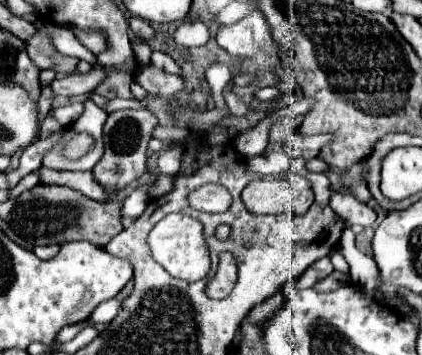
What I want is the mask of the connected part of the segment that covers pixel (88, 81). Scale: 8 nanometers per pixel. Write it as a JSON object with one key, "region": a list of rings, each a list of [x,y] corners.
{"region":[[[93,63],[91,71],[87,71],[87,73],[69,73],[63,79],[55,79],[51,83],[51,89],[55,95],[65,95],[65,97],[87,95],[99,83],[103,83],[105,77],[107,77],[107,69],[99,63]]]}

